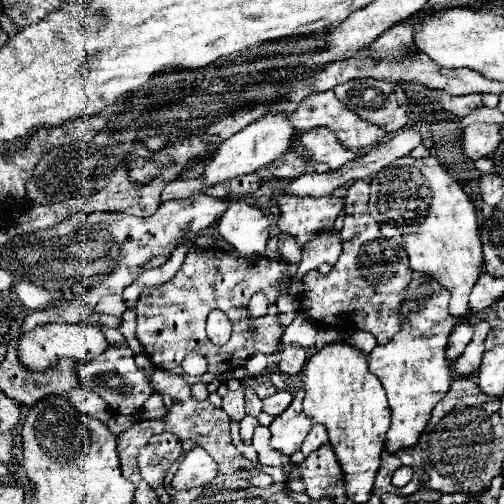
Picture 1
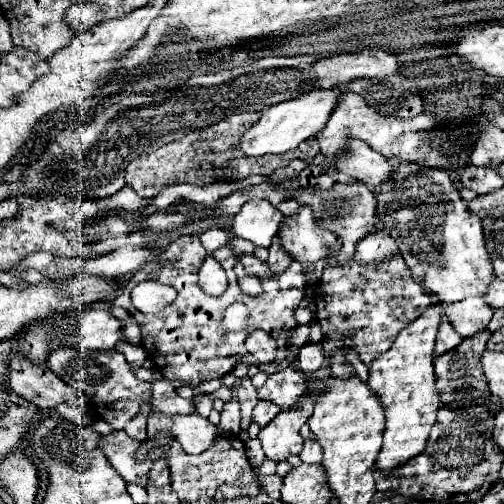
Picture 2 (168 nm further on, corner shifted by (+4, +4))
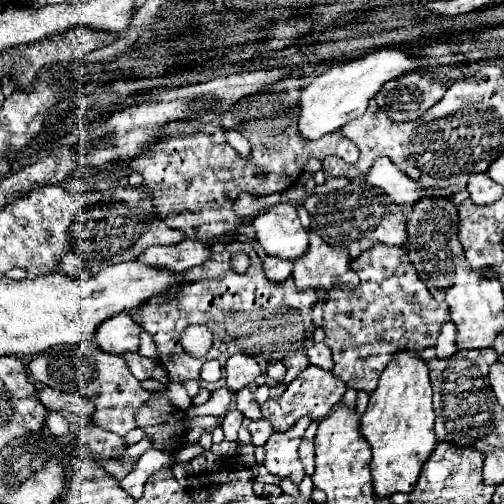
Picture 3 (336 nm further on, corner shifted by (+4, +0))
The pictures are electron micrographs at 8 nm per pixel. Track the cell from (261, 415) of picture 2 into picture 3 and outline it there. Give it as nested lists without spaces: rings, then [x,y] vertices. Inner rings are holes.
[[[264,418],[258,420],[258,422],[252,422],[248,426],[248,430],[250,430],[250,436],[252,436],[252,444],[254,446],[264,446],[266,440],[272,436],[272,428],[268,428],[268,422]]]

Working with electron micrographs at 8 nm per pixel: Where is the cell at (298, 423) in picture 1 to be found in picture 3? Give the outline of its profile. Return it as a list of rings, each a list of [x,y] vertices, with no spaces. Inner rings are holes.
[[[300,418],[294,422],[292,428],[288,428],[286,432],[274,432],[264,450],[266,450],[266,460],[264,466],[270,474],[278,476],[278,478],[290,478],[294,484],[300,484],[304,474],[304,468],[300,464],[298,458],[298,444],[306,432],[306,428],[310,426],[310,418]]]

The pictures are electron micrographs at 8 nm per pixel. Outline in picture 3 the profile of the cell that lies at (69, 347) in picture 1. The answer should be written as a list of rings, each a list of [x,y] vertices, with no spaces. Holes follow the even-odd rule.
[[[120,314],[114,316],[112,320],[106,320],[94,340],[104,348],[104,352],[116,352],[116,354],[126,354],[126,352],[138,352],[138,336],[142,328],[140,324],[130,316],[130,314]]]

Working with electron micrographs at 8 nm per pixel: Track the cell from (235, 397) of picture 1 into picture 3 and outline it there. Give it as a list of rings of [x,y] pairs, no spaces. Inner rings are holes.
[[[230,410],[224,418],[222,418],[222,430],[224,430],[224,434],[226,434],[226,440],[238,440],[238,428],[240,428],[240,424],[242,424],[242,420],[244,420],[244,414],[240,412],[240,410]]]

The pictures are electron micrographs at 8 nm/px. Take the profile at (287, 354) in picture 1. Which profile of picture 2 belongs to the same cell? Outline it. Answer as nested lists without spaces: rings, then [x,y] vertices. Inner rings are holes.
[[[304,344],[296,356],[296,360],[292,362],[294,368],[298,368],[300,372],[306,374],[314,374],[316,370],[320,370],[324,366],[324,354],[322,348],[318,348],[316,344]]]

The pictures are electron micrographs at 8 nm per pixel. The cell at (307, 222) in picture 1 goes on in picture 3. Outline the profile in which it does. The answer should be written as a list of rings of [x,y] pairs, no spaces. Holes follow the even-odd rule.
[[[310,232],[310,244],[312,248],[308,248],[308,256],[304,256],[304,260],[294,260],[292,278],[300,292],[318,288],[332,290],[336,284],[344,290],[354,290],[360,284],[356,272],[350,268],[352,258],[346,248],[330,246],[314,232]]]

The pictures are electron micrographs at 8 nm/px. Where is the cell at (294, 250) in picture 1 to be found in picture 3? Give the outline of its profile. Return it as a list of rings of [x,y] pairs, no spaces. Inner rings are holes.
[[[268,256],[264,260],[264,274],[270,282],[284,282],[290,278],[294,264],[290,260],[280,260],[276,256]]]

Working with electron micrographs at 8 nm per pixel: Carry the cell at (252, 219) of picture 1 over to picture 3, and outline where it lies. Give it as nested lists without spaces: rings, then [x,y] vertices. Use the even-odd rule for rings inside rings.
[[[292,204],[272,206],[252,222],[258,242],[270,256],[298,260],[308,252],[308,230],[300,224]]]

